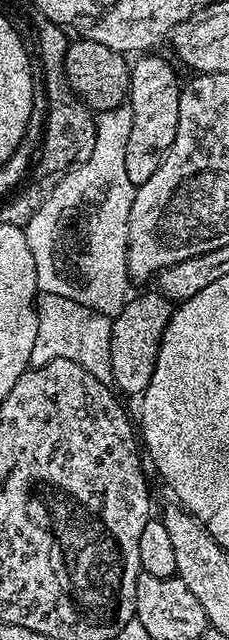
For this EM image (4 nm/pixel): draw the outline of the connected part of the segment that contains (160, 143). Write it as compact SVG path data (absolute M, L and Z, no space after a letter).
M144 53L139 56L137 63L133 62L128 76L127 106L132 108L132 124L130 125L130 141L124 146L126 161L126 177L135 187L141 187L150 177L154 177L154 169L162 165L164 153L170 149L174 141L174 133L178 133L178 101L182 90L182 79L176 76L176 71L163 59L160 53Z

